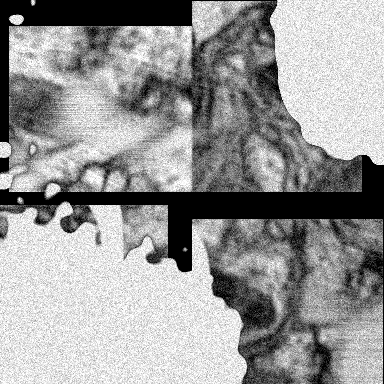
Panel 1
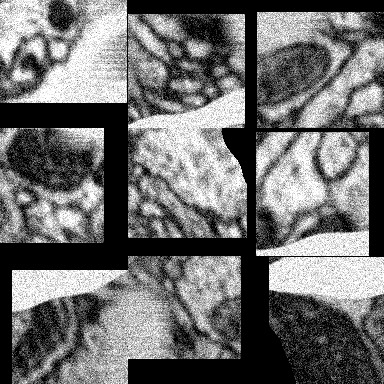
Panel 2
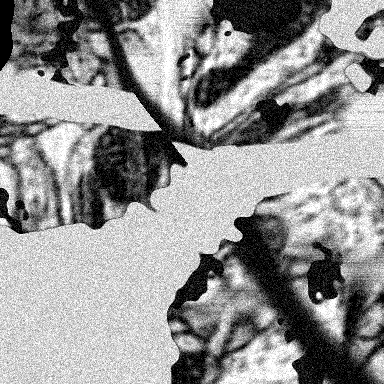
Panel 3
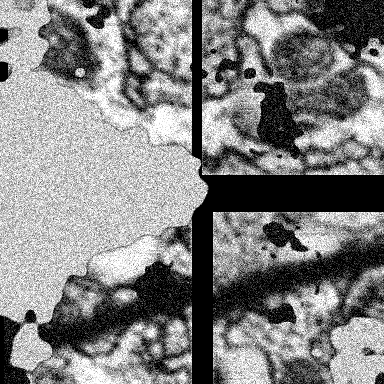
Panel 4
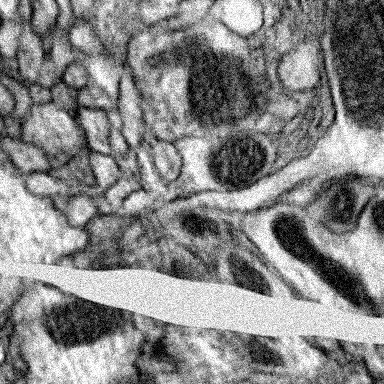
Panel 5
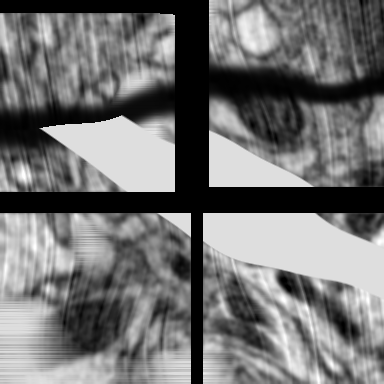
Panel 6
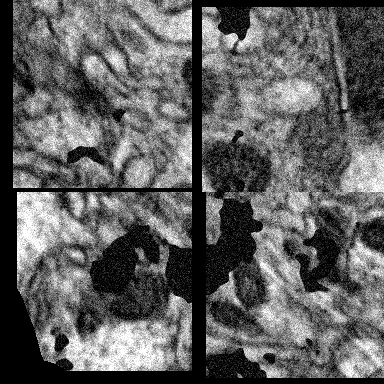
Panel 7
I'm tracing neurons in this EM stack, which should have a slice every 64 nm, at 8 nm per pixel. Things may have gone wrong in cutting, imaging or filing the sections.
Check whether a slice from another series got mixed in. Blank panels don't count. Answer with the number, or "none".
4

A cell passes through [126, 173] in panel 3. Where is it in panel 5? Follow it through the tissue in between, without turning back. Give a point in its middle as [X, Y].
[204, 83]

